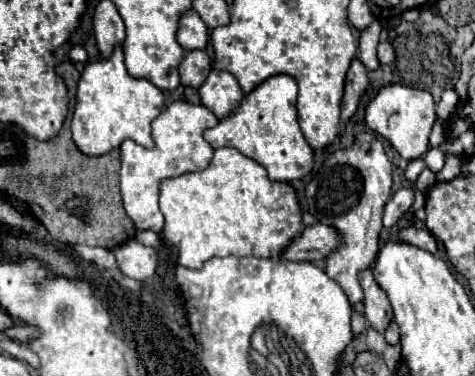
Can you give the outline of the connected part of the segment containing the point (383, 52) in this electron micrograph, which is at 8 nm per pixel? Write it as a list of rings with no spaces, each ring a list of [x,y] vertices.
[[[382,41],[378,45],[378,59],[380,59],[382,65],[388,65],[388,63],[394,61],[394,49],[392,49],[392,45],[388,41]]]

